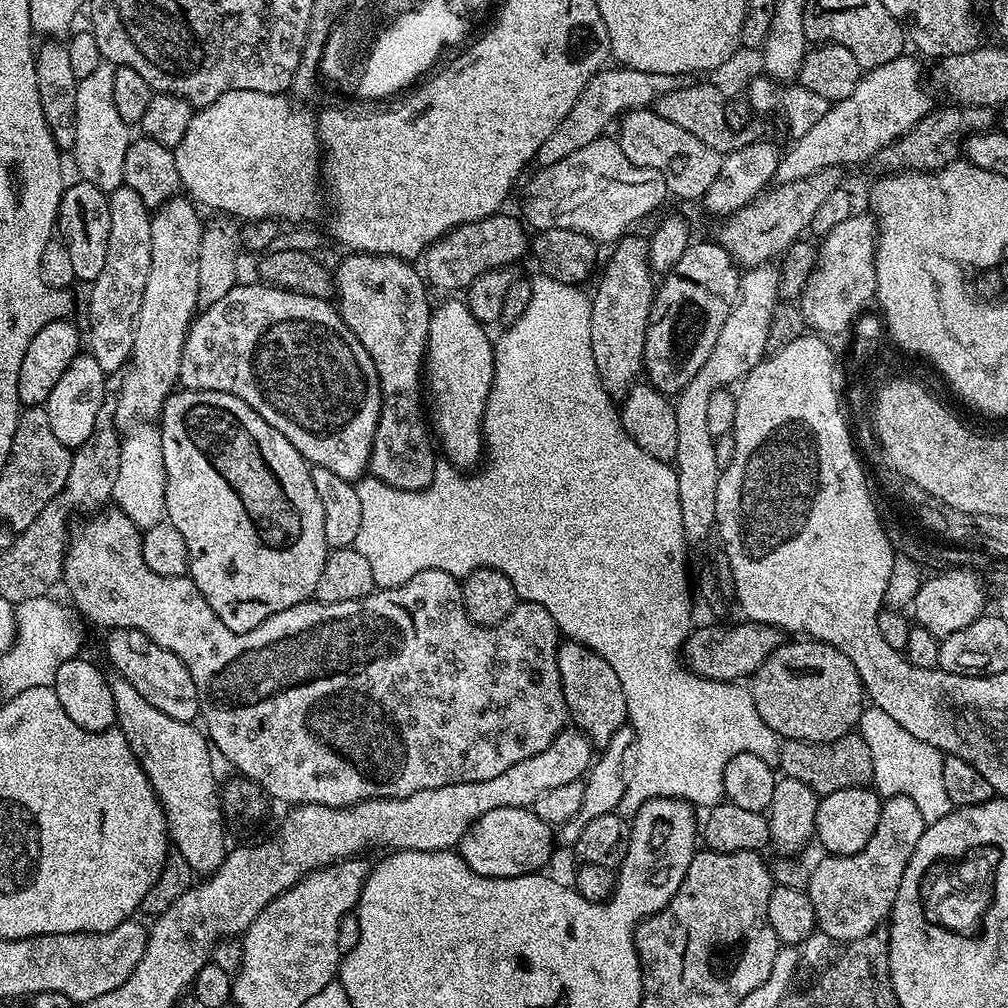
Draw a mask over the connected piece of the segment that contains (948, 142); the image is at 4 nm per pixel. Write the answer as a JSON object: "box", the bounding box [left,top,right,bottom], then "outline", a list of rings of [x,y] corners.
{"box":[870,104,998,174],"outline":[[[969,104],[947,107],[937,107],[929,112],[909,132],[902,134],[893,144],[886,145],[878,155],[873,156],[870,167],[876,171],[876,174],[895,174],[907,171],[936,172],[939,168],[944,167],[946,158],[953,155],[951,152],[955,148],[957,151],[961,147],[965,138],[976,132],[991,132],[997,127],[998,112],[995,108],[970,106]]]}

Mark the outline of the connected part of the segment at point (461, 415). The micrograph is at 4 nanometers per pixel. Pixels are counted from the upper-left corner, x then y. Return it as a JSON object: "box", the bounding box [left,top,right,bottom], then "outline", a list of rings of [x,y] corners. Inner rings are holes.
{"box":[422,298,496,470],"outline":[[[448,298],[445,304],[437,303],[433,307],[422,384],[426,389],[430,424],[439,447],[442,452],[444,447],[448,455],[445,456],[447,463],[461,470],[472,470],[481,463],[486,452],[482,431],[484,403],[492,389],[496,354],[493,341],[488,341],[489,329],[470,314],[463,299],[456,299],[460,298]]]}

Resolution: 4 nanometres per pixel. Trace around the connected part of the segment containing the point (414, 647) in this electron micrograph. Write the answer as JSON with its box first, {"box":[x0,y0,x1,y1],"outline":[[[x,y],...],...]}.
{"box":[62,506,566,808],"outline":[[[115,506],[105,507],[103,510],[89,515],[87,520],[88,524],[82,525],[77,532],[75,529],[75,531],[69,535],[68,548],[64,551],[64,575],[62,577],[62,584],[63,587],[68,587],[68,592],[72,595],[73,601],[71,600],[71,603],[74,605],[75,611],[79,613],[85,621],[91,622],[91,620],[93,620],[94,623],[101,624],[104,630],[114,628],[133,628],[134,630],[138,630],[142,634],[149,636],[158,646],[162,646],[166,650],[173,652],[190,670],[190,678],[194,678],[194,686],[200,695],[200,716],[202,717],[202,721],[204,720],[205,725],[203,724],[203,727],[206,729],[206,735],[210,741],[211,747],[215,749],[219,755],[221,752],[221,754],[240,771],[237,773],[239,773],[241,777],[253,780],[273,801],[275,801],[274,799],[281,800],[284,806],[317,804],[318,806],[330,806],[331,808],[348,808],[351,804],[357,804],[363,800],[373,800],[374,798],[402,798],[410,794],[418,794],[418,790],[434,790],[438,786],[450,786],[454,782],[486,782],[486,778],[494,778],[497,774],[502,774],[502,770],[508,769],[509,766],[514,766],[514,762],[522,762],[522,758],[530,758],[534,754],[546,750],[546,746],[550,746],[550,742],[554,742],[556,735],[558,735],[559,732],[563,732],[566,727],[564,691],[562,690],[560,671],[558,670],[558,662],[556,661],[556,655],[562,643],[562,633],[560,629],[556,627],[554,618],[550,618],[550,610],[546,610],[544,606],[529,604],[527,602],[517,603],[516,608],[510,610],[510,614],[506,614],[506,618],[502,618],[502,622],[492,625],[491,628],[483,628],[481,624],[475,624],[466,614],[464,599],[460,593],[462,584],[457,577],[446,574],[442,570],[422,570],[418,574],[414,574],[414,578],[410,578],[397,588],[381,588],[374,590],[370,595],[363,596],[357,600],[351,600],[350,602],[338,602],[337,604],[305,602],[295,604],[286,610],[282,610],[278,614],[274,614],[270,618],[266,618],[266,622],[262,622],[254,630],[235,632],[227,628],[227,626],[220,621],[218,614],[214,614],[214,610],[210,610],[206,598],[202,598],[198,586],[191,578],[188,576],[163,576],[162,574],[154,574],[154,570],[150,570],[150,566],[146,566],[146,562],[142,562],[141,529],[136,528],[134,522],[130,522],[130,518],[126,518],[126,514],[122,514],[119,508]]]}

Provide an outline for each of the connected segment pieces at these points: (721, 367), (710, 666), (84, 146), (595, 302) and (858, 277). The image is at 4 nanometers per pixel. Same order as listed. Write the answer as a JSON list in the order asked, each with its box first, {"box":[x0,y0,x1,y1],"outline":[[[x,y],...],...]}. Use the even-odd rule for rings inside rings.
[{"box":[674,263,780,545],"outline":[[[775,263],[760,264],[757,268],[747,269],[740,278],[740,297],[730,310],[730,318],[722,325],[722,334],[718,334],[718,342],[714,342],[714,350],[710,350],[710,358],[706,358],[706,366],[694,374],[694,378],[675,397],[674,418],[678,421],[678,450],[674,467],[678,478],[678,502],[682,506],[682,526],[684,537],[689,545],[700,544],[708,535],[713,535],[716,526],[716,499],[718,498],[718,478],[722,469],[718,466],[718,458],[714,458],[716,437],[710,434],[710,426],[706,415],[706,402],[710,402],[710,394],[718,388],[728,388],[743,381],[754,366],[758,366],[769,351],[770,322],[774,318],[779,297],[780,269]]]},{"box":[682,623,782,681],"outline":[[[711,623],[705,628],[693,627],[682,649],[682,660],[688,671],[704,680],[743,681],[743,676],[748,676],[751,672],[759,673],[764,667],[764,660],[782,643],[780,629],[769,624]]]},{"box":[70,62,130,192],"outline":[[[105,62],[94,74],[78,82],[76,121],[74,122],[74,146],[70,156],[76,159],[79,179],[98,186],[103,192],[112,192],[124,182],[122,165],[126,162],[126,150],[130,143],[130,125],[122,122],[114,106],[114,74],[116,68]]]},{"box":[590,234,654,398],"outline":[[[625,234],[615,241],[611,249],[612,257],[608,265],[599,273],[600,285],[596,293],[591,293],[592,317],[590,318],[590,350],[594,350],[594,366],[598,366],[598,378],[606,390],[606,394],[613,398],[623,398],[637,383],[644,367],[644,347],[646,346],[646,330],[648,329],[648,315],[652,309],[654,295],[654,273],[652,263],[648,260],[647,239],[640,236]]]},{"box":[798,214,878,336],"outline":[[[853,214],[846,218],[846,222],[838,222],[830,234],[826,234],[819,241],[816,254],[816,264],[809,274],[805,288],[798,299],[798,307],[805,325],[824,336],[840,336],[849,331],[860,319],[864,308],[876,299],[876,245],[878,243],[878,225],[871,215],[859,216]]]}]

